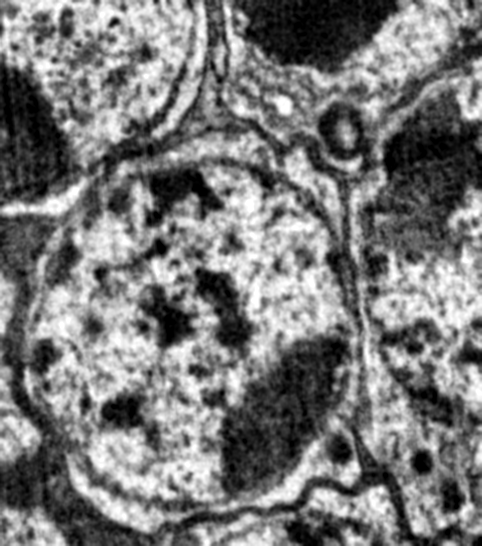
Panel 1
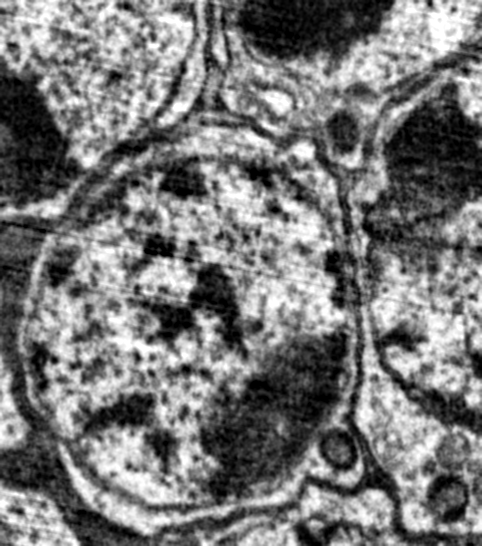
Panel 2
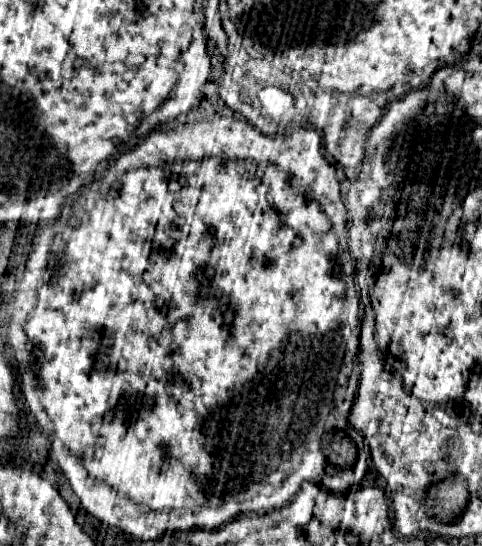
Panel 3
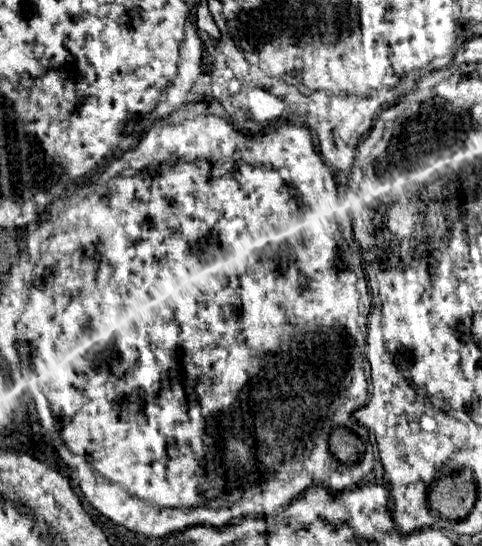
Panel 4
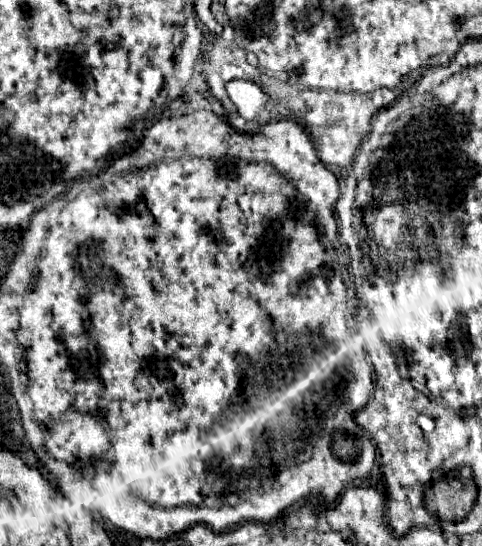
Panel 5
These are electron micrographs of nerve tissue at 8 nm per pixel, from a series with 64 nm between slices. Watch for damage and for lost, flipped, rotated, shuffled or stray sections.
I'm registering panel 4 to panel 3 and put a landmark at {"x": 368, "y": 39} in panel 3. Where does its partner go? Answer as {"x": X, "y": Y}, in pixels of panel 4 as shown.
{"x": 361, "y": 43}

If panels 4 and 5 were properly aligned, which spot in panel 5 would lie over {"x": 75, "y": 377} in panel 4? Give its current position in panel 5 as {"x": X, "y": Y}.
{"x": 62, "y": 385}

